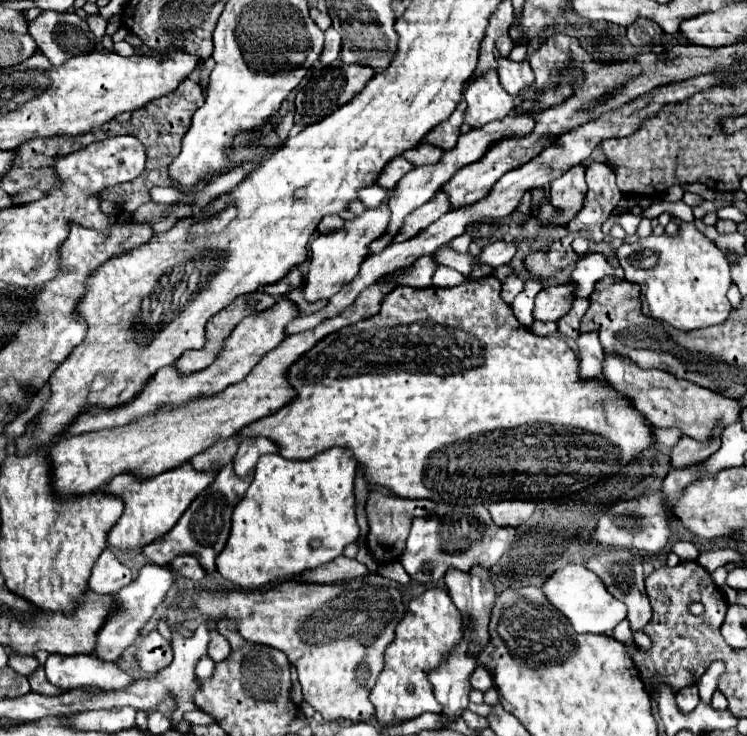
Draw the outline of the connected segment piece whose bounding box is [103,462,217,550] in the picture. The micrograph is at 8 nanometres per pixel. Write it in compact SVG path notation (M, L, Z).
M185 462L169 472L159 474L157 478L147 478L145 482L133 482L133 478L129 478L129 474L121 476L121 478L113 478L103 488L103 492L121 498L125 504L125 510L123 510L123 516L119 518L119 522L109 532L107 544L117 550L143 550L147 544L165 536L177 524L177 520L187 510L187 506L193 502L193 498L197 494L201 494L205 490L205 486L209 486L209 482L213 482L215 476L217 476L217 472L197 472L197 470L193 470L193 466L189 462Z

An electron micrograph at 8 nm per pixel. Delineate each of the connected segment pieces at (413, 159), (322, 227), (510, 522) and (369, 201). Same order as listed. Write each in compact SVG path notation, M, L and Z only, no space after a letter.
M421 142L421 144L417 144L413 150L405 152L403 156L405 156L413 166L415 166L415 164L433 164L433 162L439 160L439 148L437 148L437 146L433 148L433 144Z
M325 216L319 226L317 226L317 232L319 234L333 234L335 230L341 230L345 224L345 220L341 216Z
M497 502L489 504L489 514L497 526L521 526L533 516L533 502Z
M373 184L371 188L361 190L359 200L361 200L367 208L379 208L389 194L391 194L391 192L389 192L387 188L383 188L383 186L379 186L379 184Z

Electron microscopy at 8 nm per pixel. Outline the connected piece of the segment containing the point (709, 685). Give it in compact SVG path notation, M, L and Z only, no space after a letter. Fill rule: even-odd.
M715 660L715 662L707 668L707 672L703 674L703 678L698 680L697 687L699 696L701 696L703 702L711 702L713 692L717 690L717 678L719 678L719 674L723 672L723 668L725 668L725 666L723 666L723 660Z

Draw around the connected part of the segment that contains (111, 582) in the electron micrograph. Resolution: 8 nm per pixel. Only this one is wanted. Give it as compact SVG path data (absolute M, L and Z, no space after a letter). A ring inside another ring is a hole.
M105 548L93 566L89 588L99 594L115 594L117 590L131 584L131 580L131 570L123 566L109 548Z

